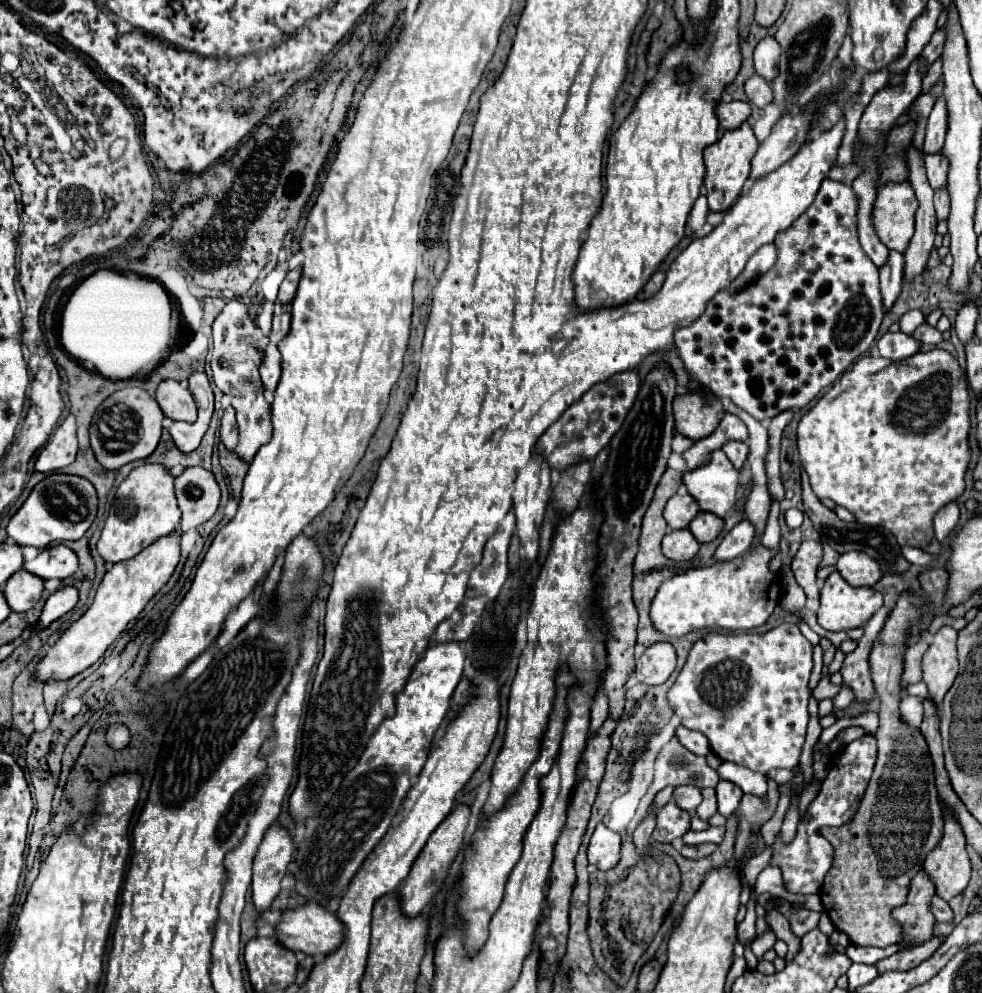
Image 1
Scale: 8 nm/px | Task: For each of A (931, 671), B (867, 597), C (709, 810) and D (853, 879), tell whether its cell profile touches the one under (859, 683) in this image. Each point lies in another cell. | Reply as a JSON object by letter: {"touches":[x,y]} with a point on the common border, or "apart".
{"A":"apart","B":{"touches":[872,615]},"C":"apart","D":{"touches":[869,654]}}

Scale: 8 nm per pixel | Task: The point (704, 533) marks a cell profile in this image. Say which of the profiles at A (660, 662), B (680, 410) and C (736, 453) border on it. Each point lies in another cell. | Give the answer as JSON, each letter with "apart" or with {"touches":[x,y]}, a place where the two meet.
{"A":"apart","B":"apart","C":"apart"}

